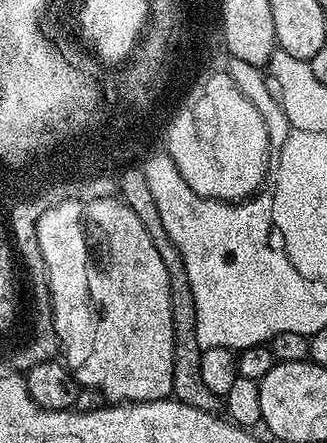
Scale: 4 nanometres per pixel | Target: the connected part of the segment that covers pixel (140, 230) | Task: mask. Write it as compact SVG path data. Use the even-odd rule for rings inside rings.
M112 197L95 198L92 209L88 209L88 237L92 237L92 253L96 253L96 261L100 261L100 269L104 269L104 277L108 277L108 281L92 281L92 293L96 293L96 297L100 297L100 305L104 305L104 325L100 325L100 337L96 337L96 349L93 349L88 365L75 369L74 376L81 386L98 388L112 403L163 401L172 397L174 375L170 279L141 219L124 201Z

